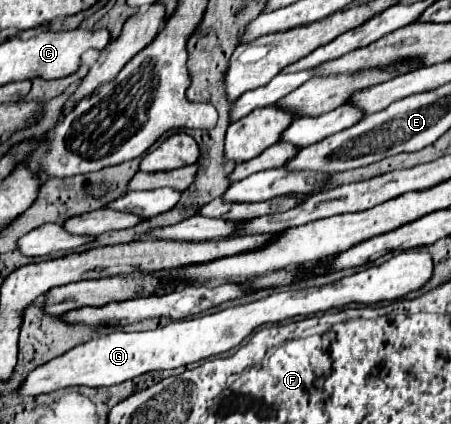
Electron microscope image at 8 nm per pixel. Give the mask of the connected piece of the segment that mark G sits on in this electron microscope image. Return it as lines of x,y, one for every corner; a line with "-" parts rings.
405,250
395,254
391,260
377,268
361,270
353,276
341,278
333,284
321,288
303,288
303,290
279,290
271,292
267,298
249,302
235,308
225,308
215,314
203,314
187,320
175,320
163,328
151,332
111,332
97,336
85,344
75,346
67,354
35,368
29,378
19,388
19,396
37,396
69,386
115,386
135,376
153,370
167,370
187,366
217,354
223,354
241,344
257,326
269,322
281,322
293,316
309,316
327,312
331,308
341,308
351,302
357,304
375,304
383,300
399,300
409,292
425,286
433,276
433,258
423,250

